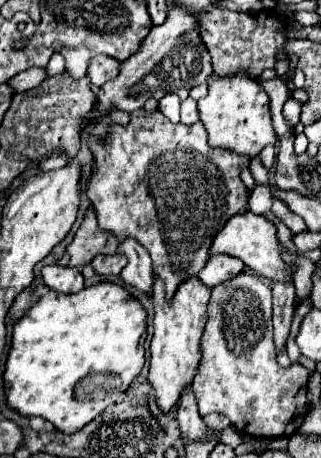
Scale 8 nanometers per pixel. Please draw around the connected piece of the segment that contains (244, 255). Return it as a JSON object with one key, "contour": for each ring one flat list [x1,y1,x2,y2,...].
{"contour":[[252,211,246,213,236,213,234,217,230,217,230,221,218,231,218,235,214,237,212,245,210,245,210,257,224,253,230,257,238,257,244,261,244,265,248,269,252,269,254,273,274,281,290,281,290,267,282,261,280,257,280,247,278,247,278,237,276,237,276,227,264,217,264,215,254,215]]}

